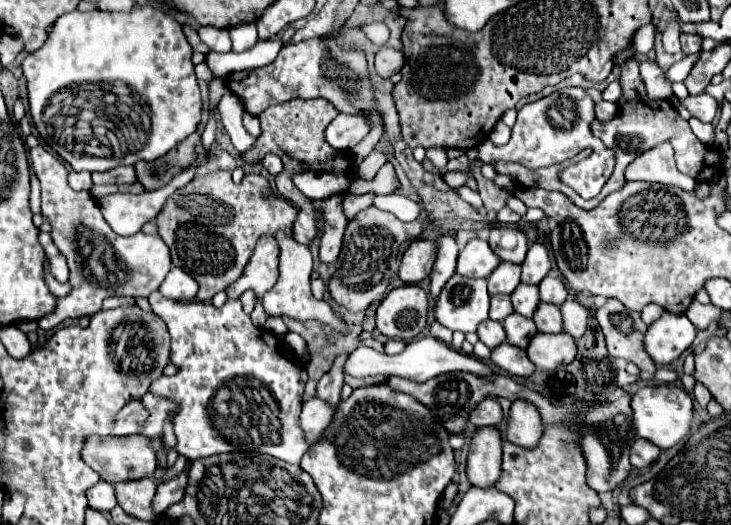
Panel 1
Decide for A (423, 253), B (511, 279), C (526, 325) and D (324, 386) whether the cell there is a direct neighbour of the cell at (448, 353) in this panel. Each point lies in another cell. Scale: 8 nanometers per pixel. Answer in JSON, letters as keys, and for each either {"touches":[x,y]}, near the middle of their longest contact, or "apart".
{"A":"apart","B":"apart","C":"apart","D":{"touches":[343,364]}}

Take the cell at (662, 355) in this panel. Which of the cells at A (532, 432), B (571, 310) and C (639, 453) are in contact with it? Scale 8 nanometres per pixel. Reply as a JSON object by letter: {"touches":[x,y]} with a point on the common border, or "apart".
{"A":"apart","B":"apart","C":"apart"}

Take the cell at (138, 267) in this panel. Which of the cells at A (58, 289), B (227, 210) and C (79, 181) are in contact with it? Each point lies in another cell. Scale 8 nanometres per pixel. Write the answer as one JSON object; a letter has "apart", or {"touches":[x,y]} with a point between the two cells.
{"A":{"touches":[70,292]},"B":{"touches":[167,248]},"C":{"touches":[72,187]}}

